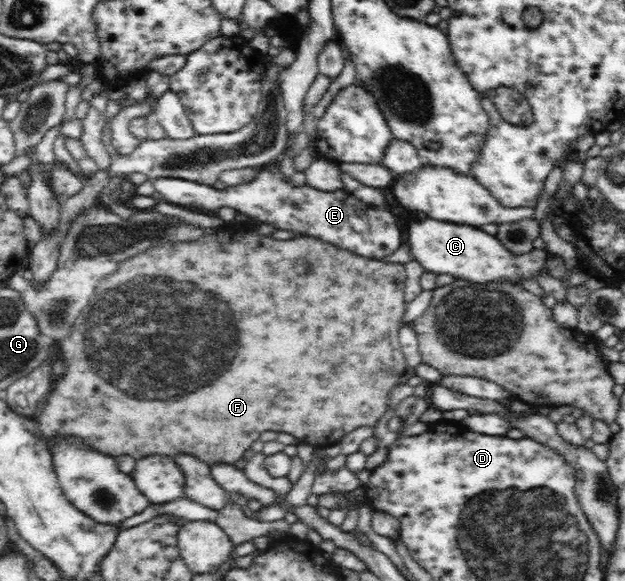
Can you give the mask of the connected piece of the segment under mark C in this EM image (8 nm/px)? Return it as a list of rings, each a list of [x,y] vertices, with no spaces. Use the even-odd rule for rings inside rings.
[[[421,220],[409,224],[408,240],[410,253],[426,271],[434,274],[450,274],[454,279],[463,279],[479,285],[511,283],[521,286],[522,281],[536,278],[545,268],[546,249],[533,248],[527,254],[510,253],[495,235],[483,232],[479,227],[459,226],[451,222]]]

